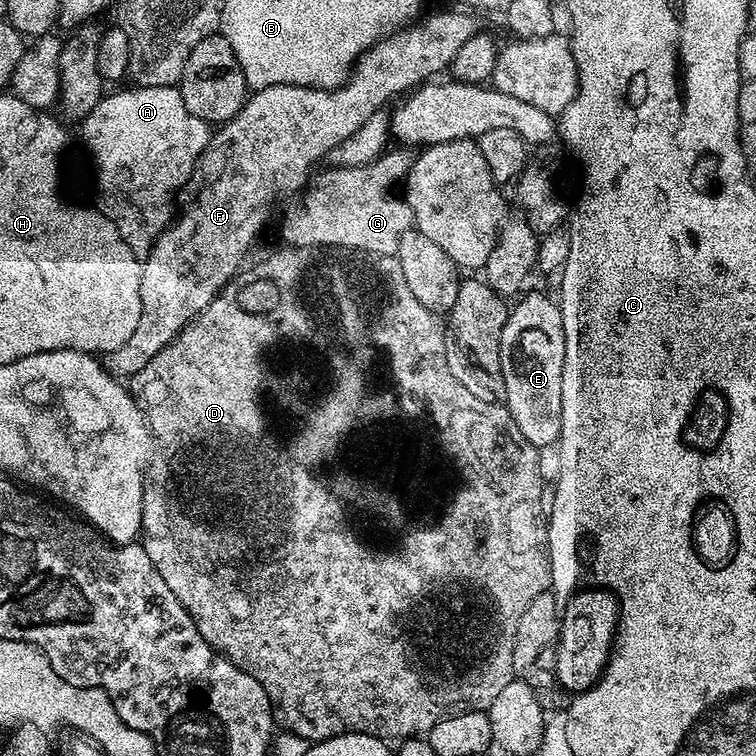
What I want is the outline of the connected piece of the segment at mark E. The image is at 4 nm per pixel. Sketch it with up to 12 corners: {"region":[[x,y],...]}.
{"region":[[519,297],[502,326],[503,403],[526,442],[562,430],[559,303]]}

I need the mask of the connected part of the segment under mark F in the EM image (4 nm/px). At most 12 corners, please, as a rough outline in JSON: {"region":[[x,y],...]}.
{"region":[[440,12],[338,88],[257,88],[142,260],[131,378],[241,271],[272,203],[481,31]]}

